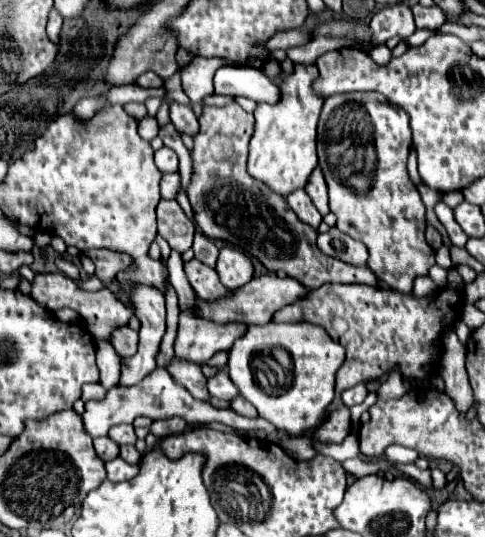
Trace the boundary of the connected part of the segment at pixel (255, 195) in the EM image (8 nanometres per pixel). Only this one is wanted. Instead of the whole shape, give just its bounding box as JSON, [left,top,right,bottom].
[188,105,376,289]

